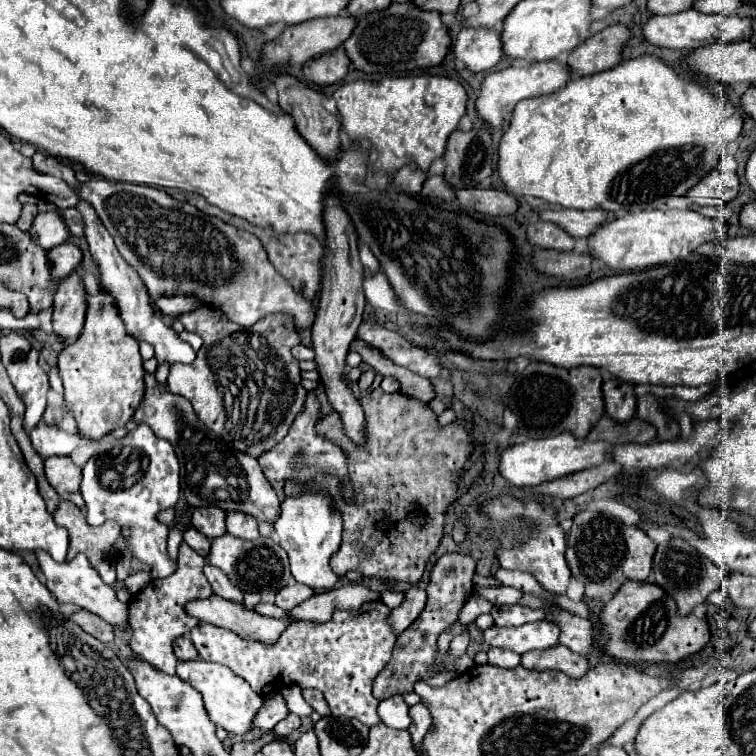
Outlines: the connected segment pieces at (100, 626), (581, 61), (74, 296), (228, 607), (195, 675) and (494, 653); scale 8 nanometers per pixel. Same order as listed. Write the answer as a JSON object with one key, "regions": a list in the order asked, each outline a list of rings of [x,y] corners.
{"regions":[[[[84,609],[72,613],[70,619],[72,619],[76,625],[80,625],[88,635],[100,639],[102,643],[112,643],[112,639],[114,639],[114,629],[112,629],[112,625],[108,625],[104,619],[96,617],[96,615],[90,615],[90,613],[84,611]]],[[[616,23],[612,27],[606,27],[604,31],[592,35],[586,39],[582,45],[578,45],[570,57],[568,65],[578,73],[578,75],[592,75],[604,69],[614,67],[620,63],[620,53],[624,45],[630,39],[630,29],[622,23]]],[[[74,271],[58,283],[54,295],[54,317],[52,325],[58,335],[64,335],[68,341],[76,341],[82,333],[86,319],[86,287],[80,275]]],[[[218,595],[188,601],[184,611],[202,623],[212,623],[216,627],[234,631],[244,639],[258,639],[262,643],[274,643],[286,629],[286,619],[258,615],[256,611],[246,609],[242,603],[232,603],[228,599],[220,599]]],[[[200,659],[180,661],[176,665],[176,675],[180,679],[188,681],[196,691],[202,693],[204,707],[206,707],[212,723],[216,723],[218,727],[226,729],[228,733],[236,733],[236,735],[244,735],[246,731],[250,731],[252,719],[254,719],[258,707],[262,705],[262,697],[256,695],[244,679],[234,675],[228,667],[224,667],[220,663],[208,663],[208,661],[200,661]]],[[[490,647],[488,649],[488,663],[496,665],[496,667],[512,669],[512,667],[520,665],[520,655],[516,655],[514,651],[502,649],[502,647]]]]}

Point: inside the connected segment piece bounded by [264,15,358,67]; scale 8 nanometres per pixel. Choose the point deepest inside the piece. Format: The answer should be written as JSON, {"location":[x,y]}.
{"location":[309,40]}

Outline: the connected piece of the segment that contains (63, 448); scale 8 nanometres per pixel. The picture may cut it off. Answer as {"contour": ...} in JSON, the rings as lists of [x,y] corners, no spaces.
{"contour":[[[40,421],[38,427],[32,429],[30,433],[34,449],[42,455],[42,459],[52,457],[52,455],[70,455],[76,447],[86,443],[82,437],[74,433],[66,433],[56,425],[46,425]]]}

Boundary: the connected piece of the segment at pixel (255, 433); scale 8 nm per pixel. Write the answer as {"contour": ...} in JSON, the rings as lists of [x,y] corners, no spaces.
{"contour":[[[198,307],[178,319],[186,331],[198,333],[204,343],[194,363],[170,367],[170,391],[184,395],[198,419],[218,437],[230,439],[242,453],[256,457],[280,443],[304,407],[308,393],[300,385],[300,367],[290,353],[292,345],[300,343],[292,319],[288,315],[268,315],[246,329],[208,307]]]}

